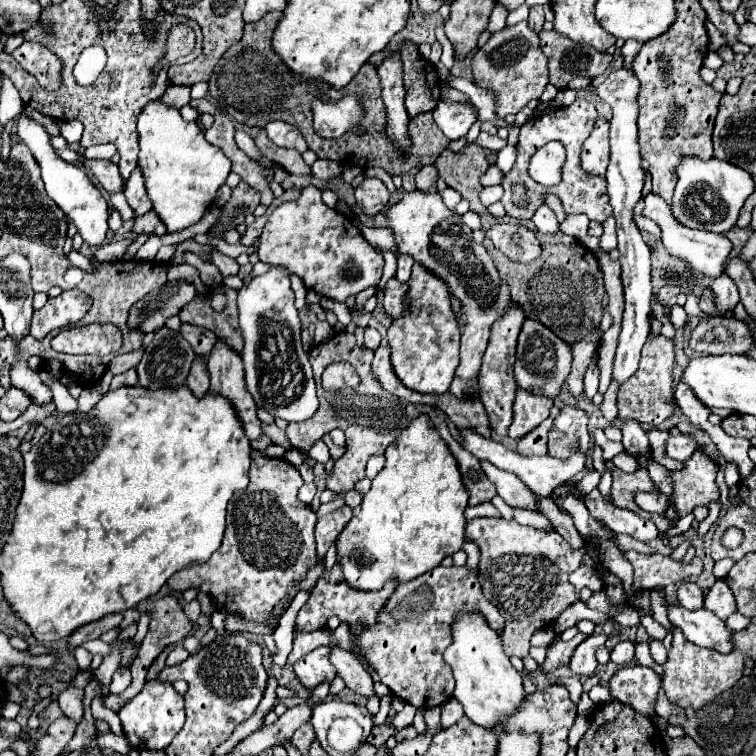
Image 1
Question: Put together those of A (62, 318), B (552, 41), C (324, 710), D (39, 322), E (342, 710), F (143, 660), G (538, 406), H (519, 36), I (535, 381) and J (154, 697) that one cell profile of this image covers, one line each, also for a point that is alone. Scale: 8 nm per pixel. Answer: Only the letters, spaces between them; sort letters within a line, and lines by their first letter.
A D
B
C E
F
G
H
I
J

